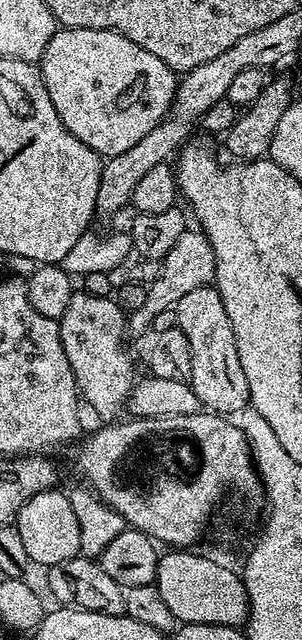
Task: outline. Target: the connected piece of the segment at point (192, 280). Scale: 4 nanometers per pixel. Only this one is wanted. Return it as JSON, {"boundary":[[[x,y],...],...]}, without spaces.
{"boundary":[[[187,229],[176,240],[176,245],[172,245],[172,249],[168,249],[168,253],[160,262],[162,264],[160,273],[146,288],[144,306],[136,309],[129,316],[128,331],[131,336],[147,334],[156,313],[161,313],[162,310],[169,307],[177,307],[180,297],[192,293],[192,289],[209,287],[213,284],[216,273],[216,253],[212,253],[212,245],[201,229]]]}

